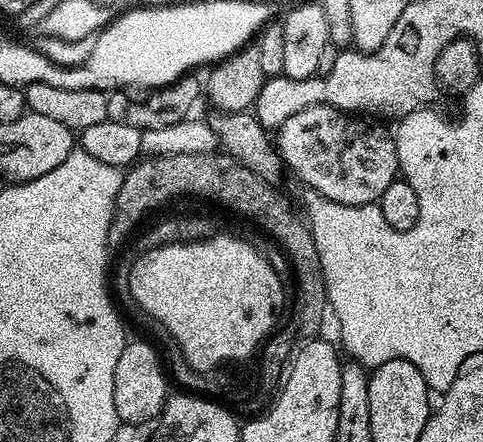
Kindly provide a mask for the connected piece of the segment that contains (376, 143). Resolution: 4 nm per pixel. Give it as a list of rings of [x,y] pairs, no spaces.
[[[311,106],[294,112],[290,120],[278,127],[274,142],[283,163],[292,168],[305,183],[305,187],[317,190],[332,202],[344,205],[370,205],[379,203],[382,192],[397,181],[396,169],[402,166],[402,159],[396,155],[396,139],[380,126],[371,126],[371,121],[360,116],[349,116],[345,111],[335,110],[333,106]]]

